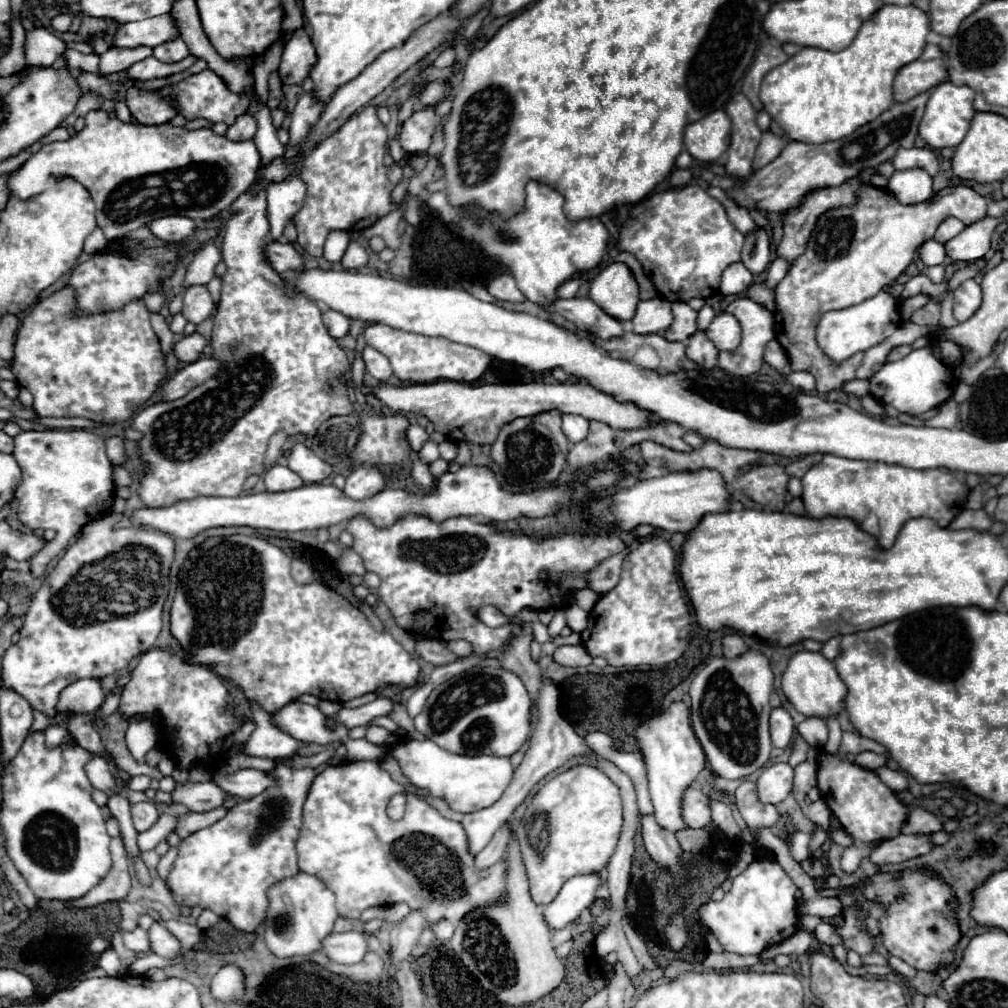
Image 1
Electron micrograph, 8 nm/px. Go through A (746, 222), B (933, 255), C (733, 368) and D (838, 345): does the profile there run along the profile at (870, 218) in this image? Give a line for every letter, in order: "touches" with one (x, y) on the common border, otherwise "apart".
A: apart
B: touches (922, 244)
C: touches (773, 325)
D: touches (839, 309)

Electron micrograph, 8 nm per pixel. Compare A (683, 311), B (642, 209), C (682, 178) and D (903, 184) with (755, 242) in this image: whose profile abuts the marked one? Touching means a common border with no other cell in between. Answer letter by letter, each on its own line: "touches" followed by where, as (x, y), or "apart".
A: apart
B: touches (742, 247)
C: apart
D: apart

